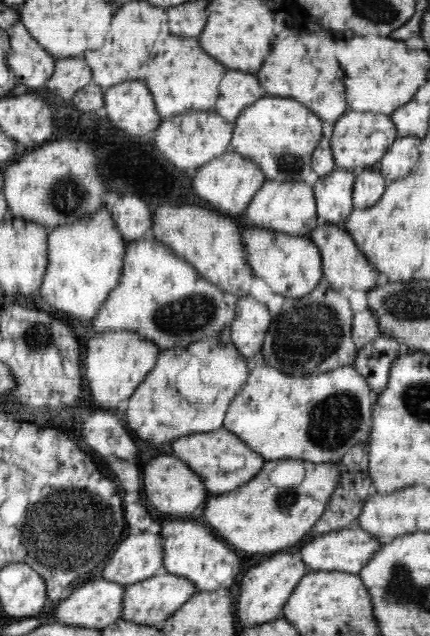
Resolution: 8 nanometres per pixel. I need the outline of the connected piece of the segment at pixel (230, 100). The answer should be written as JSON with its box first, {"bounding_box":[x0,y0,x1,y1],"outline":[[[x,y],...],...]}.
{"bounding_box":[213,70,266,123],"outline":[[[227,70],[222,77],[213,110],[233,123],[245,107],[253,105],[264,95],[266,94],[256,75]]]}

